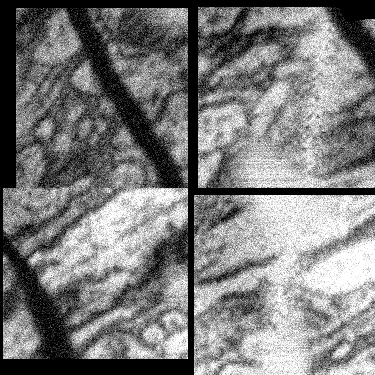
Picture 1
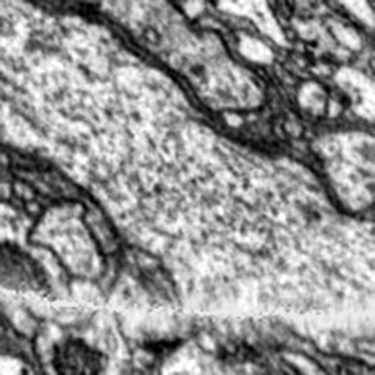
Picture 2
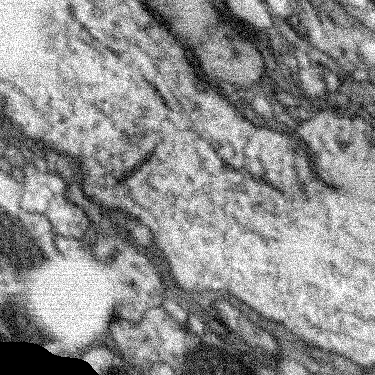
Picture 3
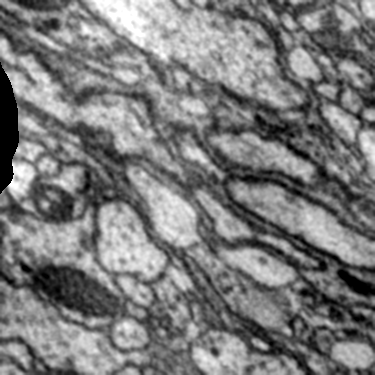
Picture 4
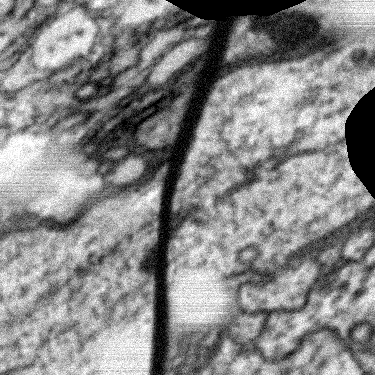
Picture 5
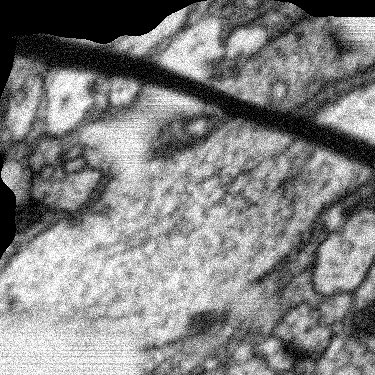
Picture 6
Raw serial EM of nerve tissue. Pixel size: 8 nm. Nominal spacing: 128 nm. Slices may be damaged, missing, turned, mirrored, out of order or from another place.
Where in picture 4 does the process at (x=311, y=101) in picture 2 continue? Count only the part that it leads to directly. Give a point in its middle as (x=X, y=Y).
(x=350, y=73)

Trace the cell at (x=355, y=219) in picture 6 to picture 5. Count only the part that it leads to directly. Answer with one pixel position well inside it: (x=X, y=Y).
(x=286, y=293)

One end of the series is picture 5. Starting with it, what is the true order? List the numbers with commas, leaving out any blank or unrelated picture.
5, 3, 2, 6, 4, 1

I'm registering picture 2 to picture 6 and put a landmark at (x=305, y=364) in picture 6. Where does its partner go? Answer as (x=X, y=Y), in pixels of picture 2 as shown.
(x=144, y=347)

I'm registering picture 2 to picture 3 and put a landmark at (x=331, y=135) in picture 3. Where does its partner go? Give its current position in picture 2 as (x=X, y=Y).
(x=334, y=157)

